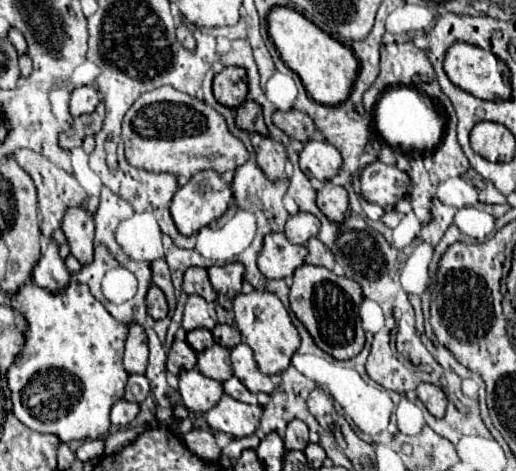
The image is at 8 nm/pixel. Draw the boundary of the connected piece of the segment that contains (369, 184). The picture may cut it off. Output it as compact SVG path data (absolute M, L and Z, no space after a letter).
M379 159L375 163L369 163L365 169L361 169L361 175L359 175L361 195L369 203L377 203L383 209L403 199L407 195L409 183L411 179L405 171L397 169L395 165L381 163Z

